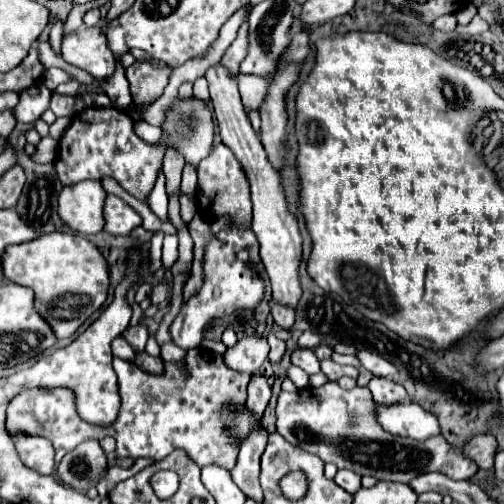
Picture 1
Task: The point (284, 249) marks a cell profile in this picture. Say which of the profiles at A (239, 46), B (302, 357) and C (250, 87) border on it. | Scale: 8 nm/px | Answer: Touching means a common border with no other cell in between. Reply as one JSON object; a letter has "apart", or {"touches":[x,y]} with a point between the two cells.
{"A":{"touches":[228,69]},"B":"apart","C":{"touches":[240,95]}}

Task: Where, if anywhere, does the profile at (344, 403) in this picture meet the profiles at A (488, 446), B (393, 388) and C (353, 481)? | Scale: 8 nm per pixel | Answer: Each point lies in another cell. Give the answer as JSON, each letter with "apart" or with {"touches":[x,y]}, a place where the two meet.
{"A":{"touches":[469,458]},"B":{"touches":[372,395]},"C":{"touches":[351,470]}}

